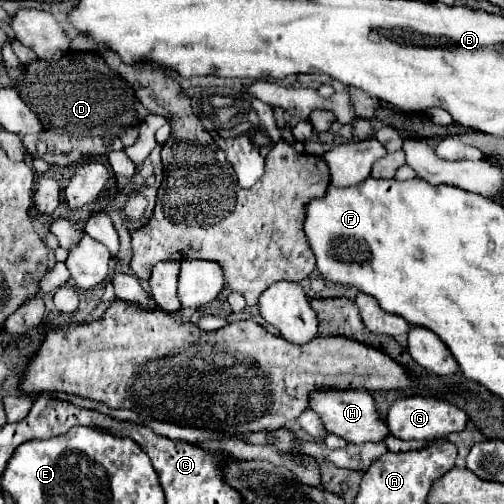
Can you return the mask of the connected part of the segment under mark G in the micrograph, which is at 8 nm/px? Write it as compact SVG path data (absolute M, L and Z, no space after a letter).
M406 396L396 400L386 416L390 434L402 438L402 440L438 440L446 438L448 434L462 432L468 424L468 416L462 408L458 408L452 402L426 398L426 396Z

